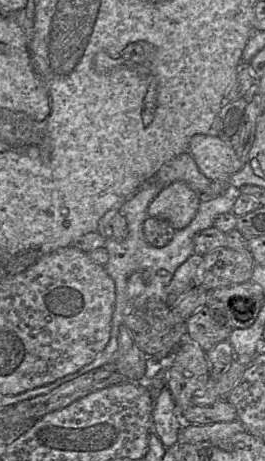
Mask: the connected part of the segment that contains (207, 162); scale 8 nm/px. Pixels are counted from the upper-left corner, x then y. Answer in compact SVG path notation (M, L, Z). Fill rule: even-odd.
M213 133L193 136L188 152L199 170L211 181L228 178L242 168L235 150Z

